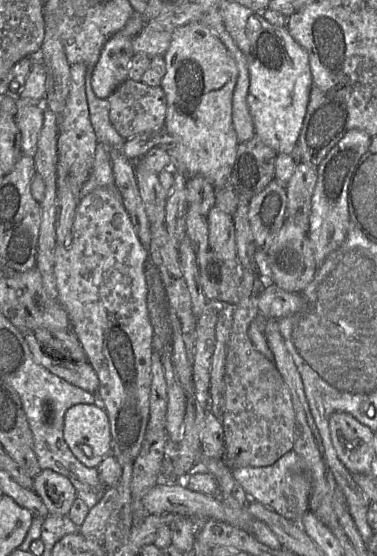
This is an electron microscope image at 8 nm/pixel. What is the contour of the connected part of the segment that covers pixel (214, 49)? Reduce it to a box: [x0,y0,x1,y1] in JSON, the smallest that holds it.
[160,22,238,187]

